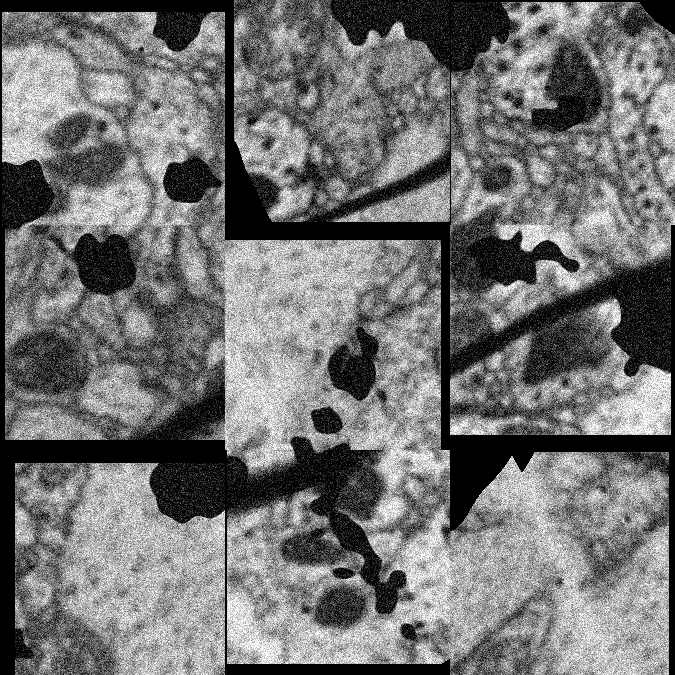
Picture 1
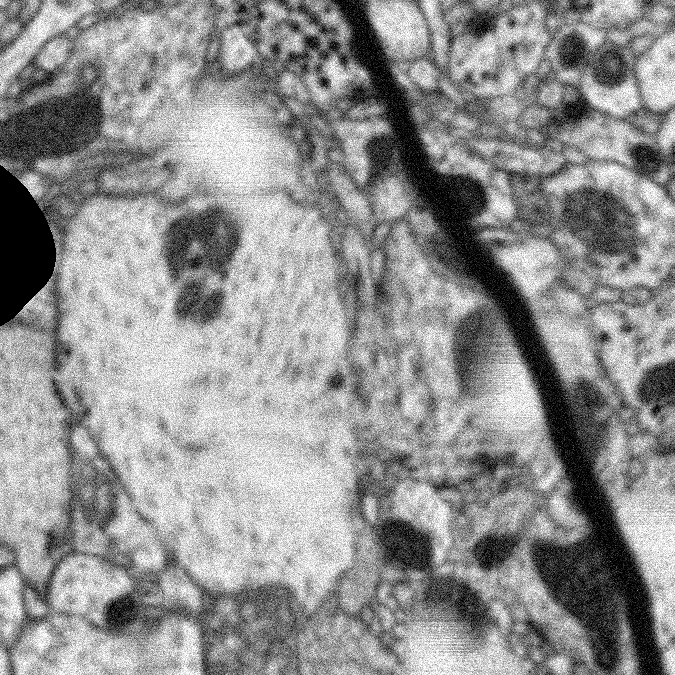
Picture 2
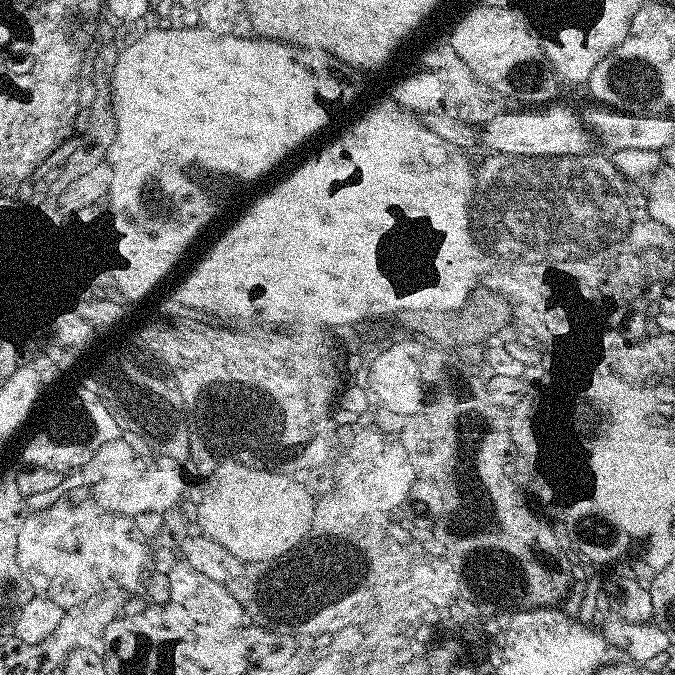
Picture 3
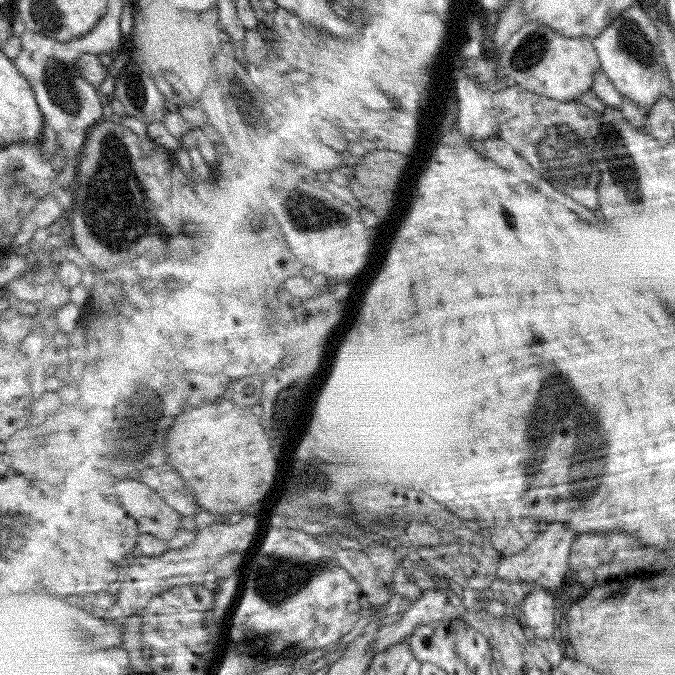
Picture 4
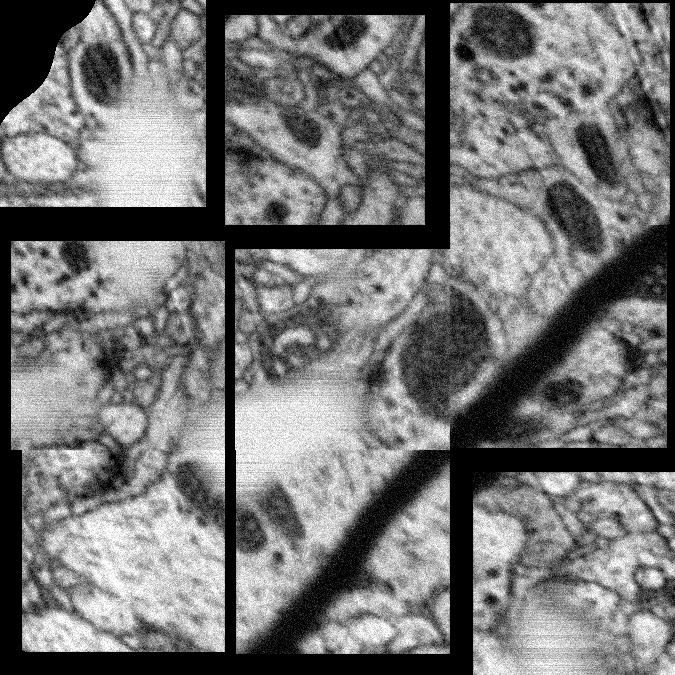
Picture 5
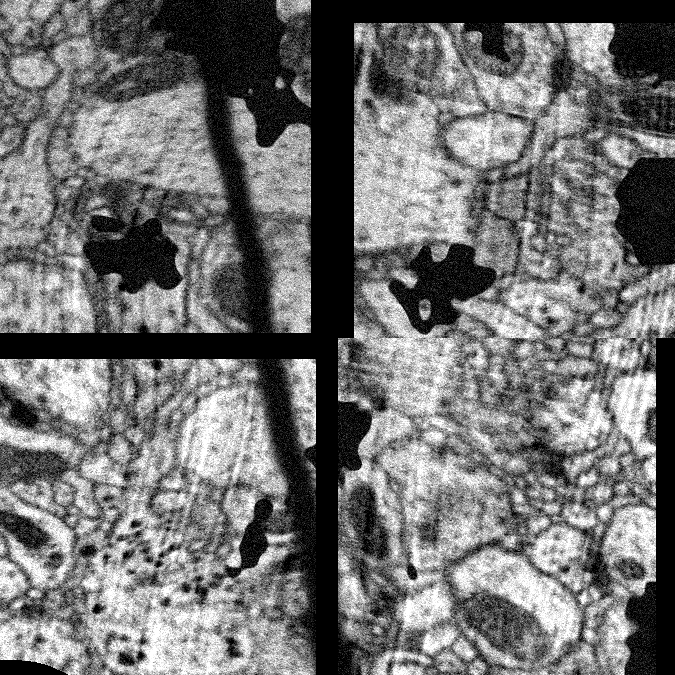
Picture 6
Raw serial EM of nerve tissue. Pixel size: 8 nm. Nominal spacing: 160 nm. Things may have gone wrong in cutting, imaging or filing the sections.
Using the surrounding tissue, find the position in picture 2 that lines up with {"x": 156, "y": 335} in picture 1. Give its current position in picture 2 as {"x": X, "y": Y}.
{"x": 485, "y": 213}

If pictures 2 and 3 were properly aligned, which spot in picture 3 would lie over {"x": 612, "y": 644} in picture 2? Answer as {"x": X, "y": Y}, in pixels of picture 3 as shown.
{"x": 529, "y": 554}

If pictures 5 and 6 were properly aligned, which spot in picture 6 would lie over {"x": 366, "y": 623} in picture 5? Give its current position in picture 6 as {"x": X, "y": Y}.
{"x": 434, "y": 72}

